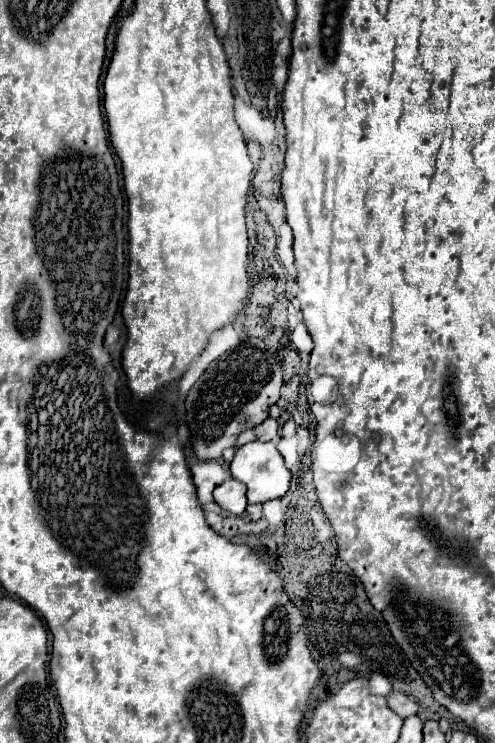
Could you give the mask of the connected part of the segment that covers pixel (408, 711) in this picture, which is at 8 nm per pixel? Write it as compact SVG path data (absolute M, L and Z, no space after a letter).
M391 692L387 702L389 702L389 708L393 708L395 714L399 714L401 718L417 714L417 704L409 696L405 696L401 692Z

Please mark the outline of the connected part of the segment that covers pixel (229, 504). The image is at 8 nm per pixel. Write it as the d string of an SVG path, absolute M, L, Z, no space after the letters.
M227 480L223 484L219 484L215 490L213 490L213 496L215 496L215 502L225 510L225 512L231 512L235 516L241 516L245 512L245 506L247 506L247 498L245 498L245 484L237 482L237 480Z

